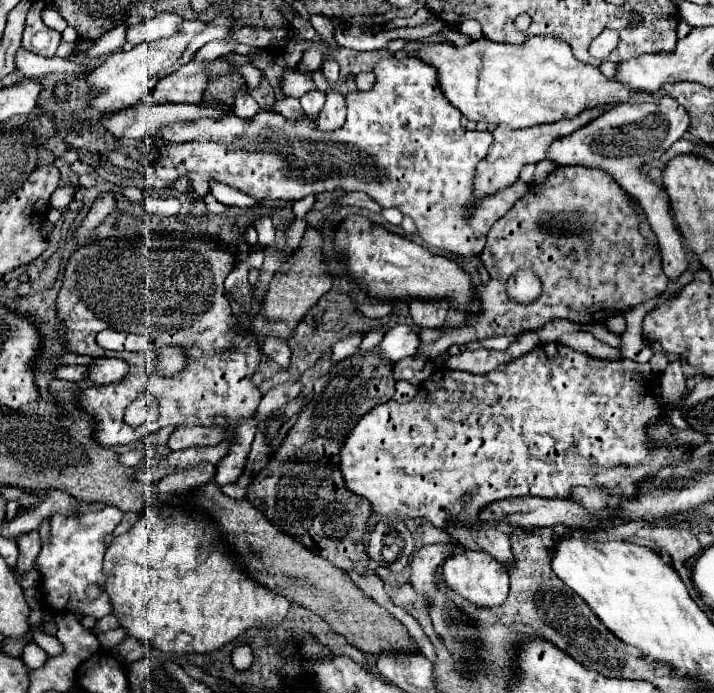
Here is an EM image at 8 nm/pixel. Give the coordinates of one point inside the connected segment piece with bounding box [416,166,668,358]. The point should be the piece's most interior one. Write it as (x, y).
(574, 231)

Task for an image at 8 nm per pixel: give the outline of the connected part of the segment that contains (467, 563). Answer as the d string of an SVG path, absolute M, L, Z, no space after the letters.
M464 550L456 556L450 556L442 566L442 576L444 576L444 584L452 592L460 594L468 602L482 606L482 608L500 606L508 596L508 570L498 560L492 560L488 552Z

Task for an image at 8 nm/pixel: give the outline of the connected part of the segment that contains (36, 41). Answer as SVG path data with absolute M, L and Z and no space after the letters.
M32 4L30 12L28 12L28 18L26 18L26 28L24 28L24 36L22 36L22 44L26 44L28 50L40 55L40 56L54 56L57 48L61 42L61 34L48 28L42 18L40 18L40 12L42 12L44 6L40 4Z

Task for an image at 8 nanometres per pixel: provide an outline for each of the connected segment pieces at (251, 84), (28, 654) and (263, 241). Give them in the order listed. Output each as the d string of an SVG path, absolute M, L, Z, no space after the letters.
M244 64L244 66L240 66L240 68L238 68L238 72L244 76L244 80L246 80L246 84L248 84L248 88L250 88L250 90L258 88L258 86L260 86L260 82L264 80L264 72L262 72L260 68L252 66L252 64Z
M30 642L30 644L24 646L24 652L22 652L20 658L22 658L22 662L24 662L24 666L28 670L36 670L36 668L44 666L44 662L48 660L48 654L38 644Z
M262 218L262 220L258 220L258 228L256 228L256 232L258 232L258 244L260 246L270 246L272 242L274 242L274 224L272 224L272 220L266 220L266 218Z

